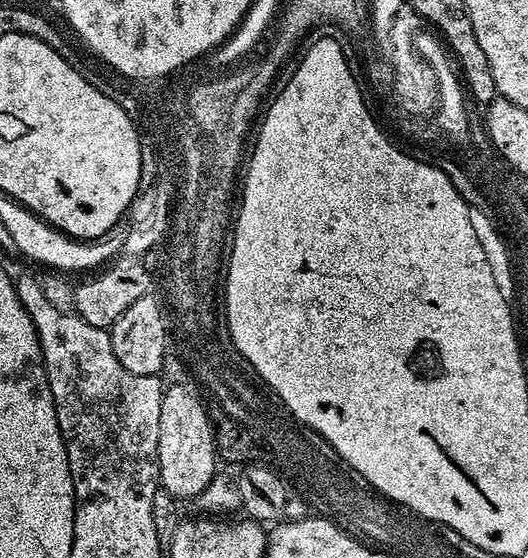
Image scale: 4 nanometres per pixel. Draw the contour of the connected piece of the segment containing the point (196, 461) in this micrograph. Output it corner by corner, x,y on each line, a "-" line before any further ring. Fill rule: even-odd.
168,383
161,402
161,438
159,455
159,482
171,496
198,498
217,475
217,445
215,429
208,405
199,401
200,393
194,387

